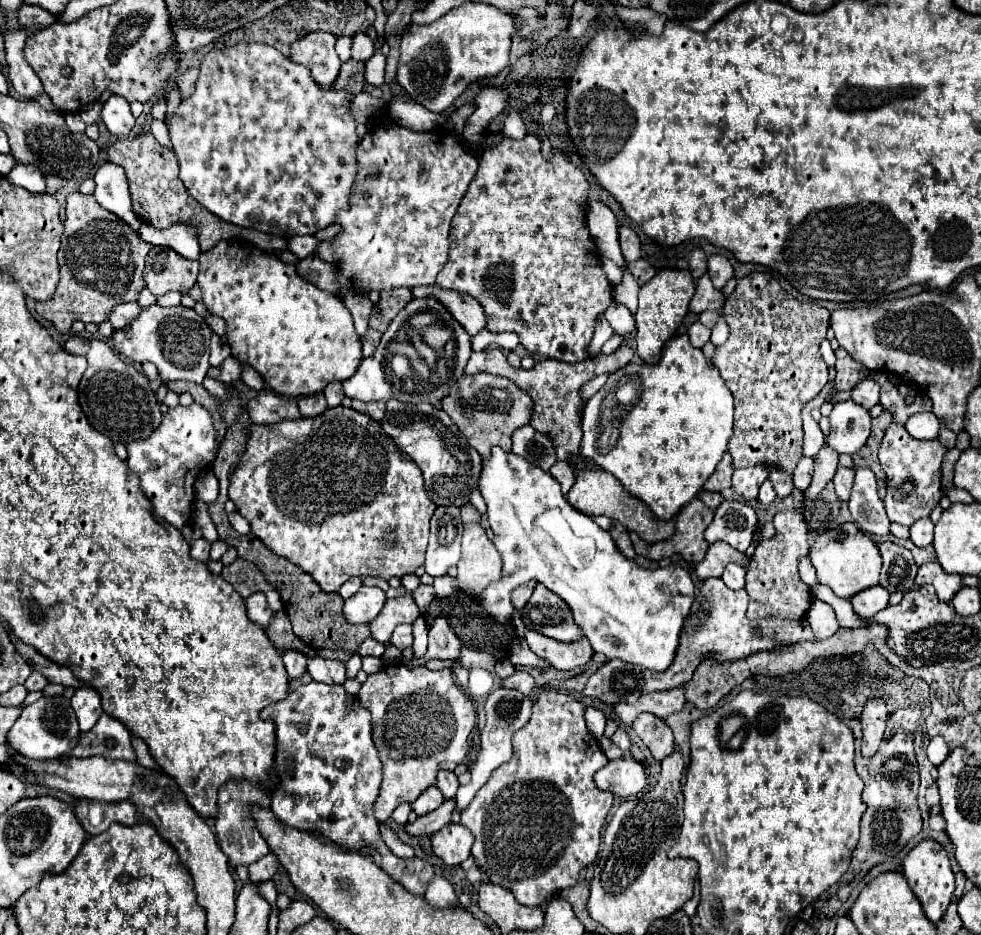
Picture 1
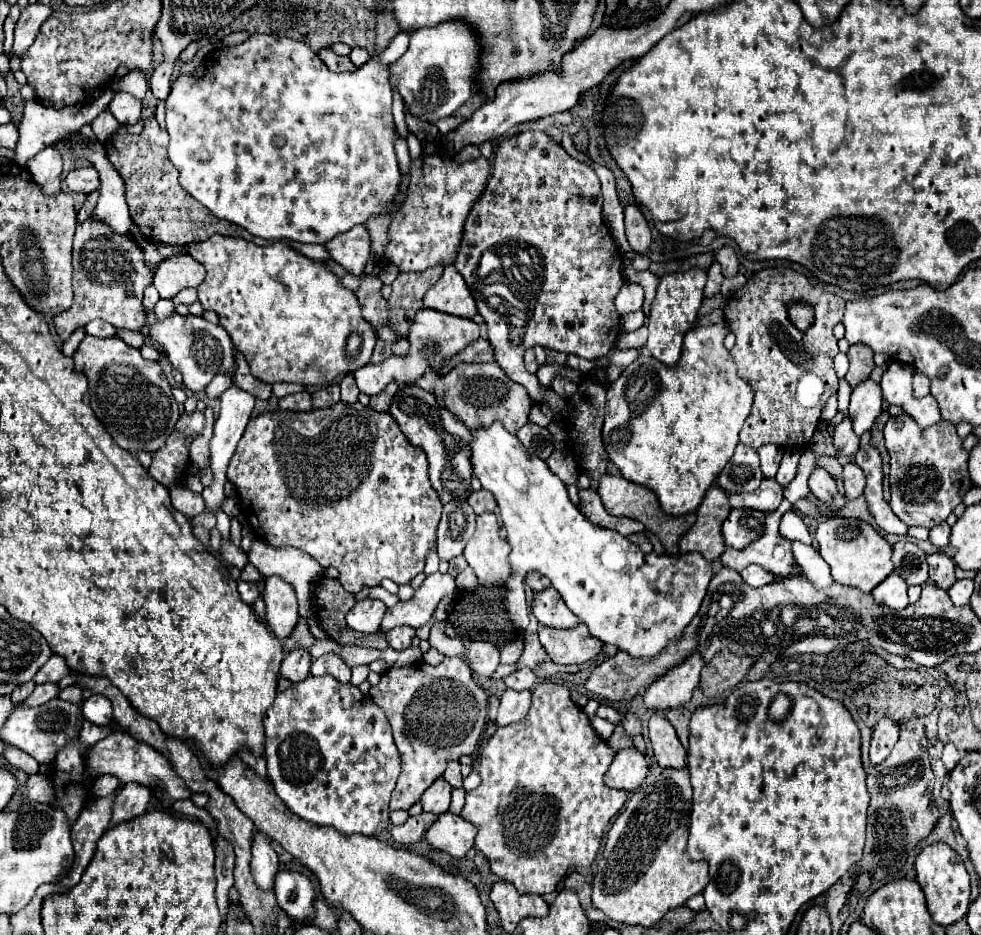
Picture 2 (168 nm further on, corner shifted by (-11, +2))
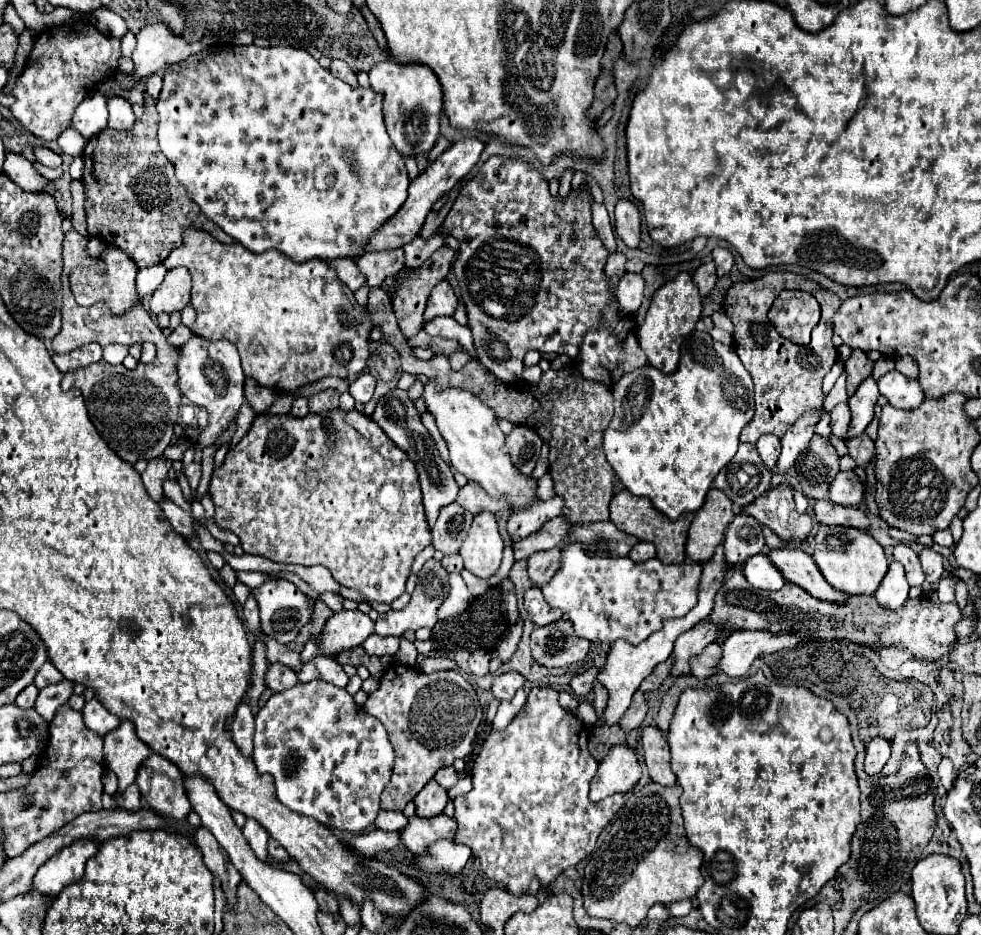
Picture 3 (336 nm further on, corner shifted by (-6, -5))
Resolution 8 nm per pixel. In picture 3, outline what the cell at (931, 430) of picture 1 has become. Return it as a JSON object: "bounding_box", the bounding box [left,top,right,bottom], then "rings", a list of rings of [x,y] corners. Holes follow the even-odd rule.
{"bounding_box":[879,369,923,409],"rings":[[[897,369],[889,371],[879,379],[879,391],[887,397],[887,401],[893,407],[899,409],[915,409],[923,403],[923,389],[919,385],[919,379],[905,377]]]}

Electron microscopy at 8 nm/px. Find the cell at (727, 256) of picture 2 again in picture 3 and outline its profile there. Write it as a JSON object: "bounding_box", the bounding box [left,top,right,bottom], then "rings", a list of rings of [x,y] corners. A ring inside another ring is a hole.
{"bounding_box":[713,247,733,277],"rings":[[[715,247],[713,249],[713,261],[717,263],[717,277],[723,277],[731,271],[733,267],[733,255],[729,249],[723,249],[723,247]]]}

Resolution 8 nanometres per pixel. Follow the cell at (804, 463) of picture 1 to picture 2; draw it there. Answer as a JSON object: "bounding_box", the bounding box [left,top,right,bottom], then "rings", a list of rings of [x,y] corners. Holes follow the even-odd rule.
{"bounding_box":[808,466,846,508],"rings":[[[816,466],[812,470],[812,474],[808,478],[808,486],[810,486],[812,494],[820,502],[832,502],[836,508],[842,508],[844,502],[846,502],[846,498],[836,492],[836,482],[832,480],[832,476],[824,468],[820,468],[820,466]]]}

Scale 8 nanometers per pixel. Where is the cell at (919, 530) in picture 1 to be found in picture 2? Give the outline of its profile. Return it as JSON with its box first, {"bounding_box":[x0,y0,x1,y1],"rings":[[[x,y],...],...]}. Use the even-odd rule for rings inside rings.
{"bounding_box":[930,522,950,550],"rings":[[[940,522],[938,526],[930,528],[930,544],[938,546],[940,550],[948,548],[948,538],[950,538],[950,526],[946,522]]]}

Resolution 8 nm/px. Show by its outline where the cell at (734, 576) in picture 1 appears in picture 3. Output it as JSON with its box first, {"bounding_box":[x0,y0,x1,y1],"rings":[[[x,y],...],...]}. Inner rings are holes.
{"bounding_box":[743,553,787,591],"rings":[[[765,553],[749,557],[743,569],[743,575],[753,587],[765,589],[765,591],[777,591],[787,583],[783,573],[779,573],[779,569],[773,565],[773,561],[769,561],[769,555]]]}

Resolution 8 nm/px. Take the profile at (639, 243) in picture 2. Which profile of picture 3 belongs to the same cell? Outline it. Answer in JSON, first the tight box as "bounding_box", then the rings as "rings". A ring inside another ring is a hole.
{"bounding_box":[615,199,641,247],"rings":[[[625,199],[617,201],[615,231],[627,247],[637,247],[639,245],[639,225],[641,225],[639,209],[631,201],[625,201]]]}

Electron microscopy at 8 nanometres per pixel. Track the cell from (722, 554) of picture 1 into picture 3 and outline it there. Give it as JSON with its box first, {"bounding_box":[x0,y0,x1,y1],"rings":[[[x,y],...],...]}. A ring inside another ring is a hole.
{"bounding_box":[767,549,847,605],"rings":[[[771,549],[767,555],[779,567],[779,571],[785,575],[785,579],[789,583],[801,585],[801,589],[811,593],[811,597],[815,597],[819,601],[831,601],[837,605],[847,601],[845,593],[827,585],[827,581],[819,573],[819,567],[811,559],[811,555],[807,555],[805,551],[801,551],[801,549]]]}

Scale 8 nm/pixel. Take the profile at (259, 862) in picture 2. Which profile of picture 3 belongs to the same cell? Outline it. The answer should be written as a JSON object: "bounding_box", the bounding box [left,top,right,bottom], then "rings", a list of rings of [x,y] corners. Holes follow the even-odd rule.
{"bounding_box":[243,819,269,861],"rings":[[[247,819],[245,825],[243,825],[243,835],[245,835],[249,847],[253,849],[253,853],[261,861],[265,861],[265,857],[267,857],[267,839],[269,839],[269,835],[265,833],[265,829],[257,821]]]}

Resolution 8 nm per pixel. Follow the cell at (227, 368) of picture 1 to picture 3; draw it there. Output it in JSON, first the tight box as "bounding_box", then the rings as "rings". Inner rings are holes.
{"bounding_box":[245,379,277,415],"rings":[[[247,379],[245,381],[245,397],[251,403],[251,407],[261,415],[261,413],[265,413],[275,403],[277,393],[273,389],[257,385],[253,379]]]}

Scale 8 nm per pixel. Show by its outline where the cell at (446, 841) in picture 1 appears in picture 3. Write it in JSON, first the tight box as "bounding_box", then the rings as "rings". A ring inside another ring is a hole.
{"bounding_box":[401,815,457,855],"rings":[[[413,815],[407,827],[401,831],[401,843],[415,855],[421,855],[431,843],[439,839],[453,839],[457,821],[447,815],[435,815],[429,819]]]}

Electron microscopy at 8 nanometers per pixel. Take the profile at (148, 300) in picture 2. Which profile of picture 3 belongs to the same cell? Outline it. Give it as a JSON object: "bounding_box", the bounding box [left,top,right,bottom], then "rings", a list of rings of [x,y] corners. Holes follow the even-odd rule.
{"bounding_box":[137,265,167,299],"rings":[[[153,265],[153,267],[147,267],[147,269],[139,269],[139,273],[137,273],[137,291],[141,293],[143,299],[153,295],[153,291],[161,285],[165,273],[167,273],[167,269],[163,265]]]}

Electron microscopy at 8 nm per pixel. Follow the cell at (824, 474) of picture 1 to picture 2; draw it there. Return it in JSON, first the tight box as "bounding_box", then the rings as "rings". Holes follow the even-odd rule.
{"bounding_box":[832,418,860,458],"rings":[[[844,418],[844,420],[836,426],[834,436],[832,436],[832,444],[834,444],[834,448],[836,448],[836,454],[838,454],[838,456],[852,456],[852,458],[854,458],[856,450],[860,448],[858,442],[860,442],[860,438],[852,432],[852,422],[850,422],[848,418]]]}

